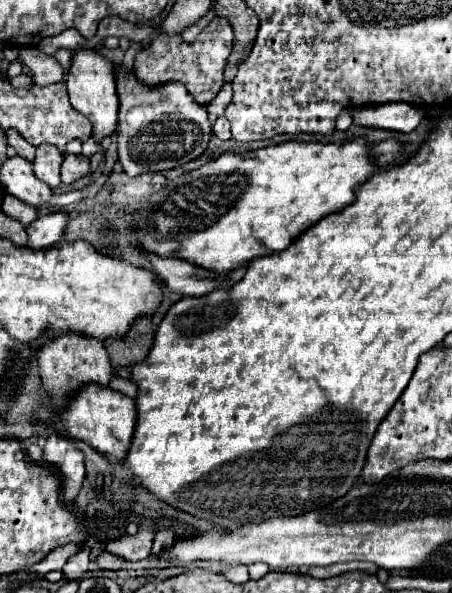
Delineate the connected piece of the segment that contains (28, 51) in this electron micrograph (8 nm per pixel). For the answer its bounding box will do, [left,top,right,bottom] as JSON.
[19,47,63,85]

